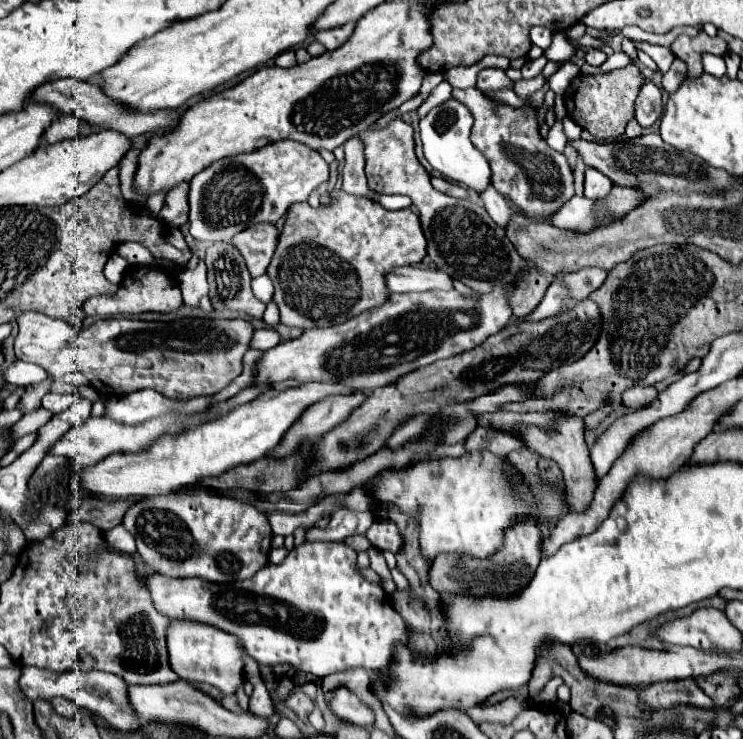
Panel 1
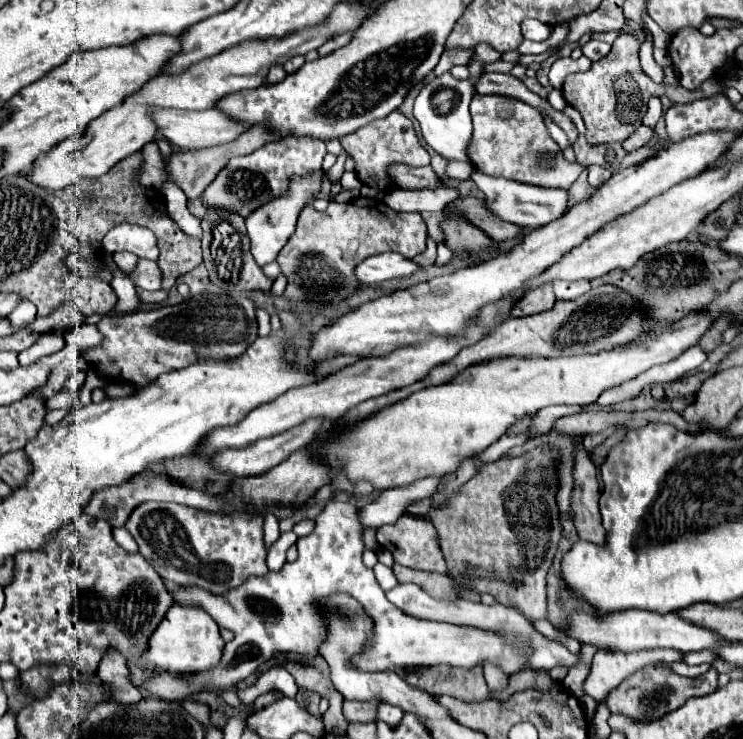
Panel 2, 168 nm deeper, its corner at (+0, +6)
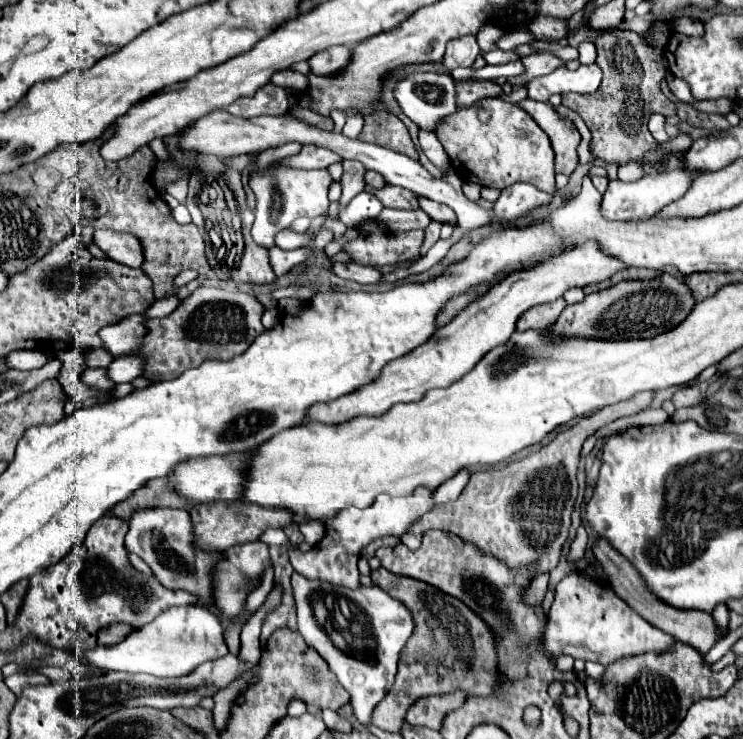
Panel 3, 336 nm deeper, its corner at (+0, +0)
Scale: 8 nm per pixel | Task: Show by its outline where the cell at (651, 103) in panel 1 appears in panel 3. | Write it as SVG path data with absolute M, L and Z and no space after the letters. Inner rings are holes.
M659 113L651 115L651 119L649 119L649 131L651 131L651 135L659 143L667 143L669 141L669 135L665 133L665 117L663 115L659 115Z

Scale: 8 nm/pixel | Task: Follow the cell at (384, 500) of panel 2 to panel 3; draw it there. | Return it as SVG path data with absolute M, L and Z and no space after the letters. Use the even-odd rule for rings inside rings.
M463 469L459 471L455 477L451 477L449 481L445 481L441 487L437 487L435 491L435 501L437 503L447 503L447 501L455 501L455 497L463 491L463 485L467 485L469 481L469 473Z

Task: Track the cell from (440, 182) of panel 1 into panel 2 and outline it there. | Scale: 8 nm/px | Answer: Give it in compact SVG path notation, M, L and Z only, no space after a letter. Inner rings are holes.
M393 165L391 179L403 189L435 189L443 185L443 181L435 175L431 165L413 167L413 169L407 165Z

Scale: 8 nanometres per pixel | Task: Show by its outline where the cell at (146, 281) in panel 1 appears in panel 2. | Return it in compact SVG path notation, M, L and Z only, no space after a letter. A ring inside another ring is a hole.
M137 287L137 297L143 301L143 303L161 303L167 299L167 291L165 289L159 289L159 291L145 291L145 289L139 289Z

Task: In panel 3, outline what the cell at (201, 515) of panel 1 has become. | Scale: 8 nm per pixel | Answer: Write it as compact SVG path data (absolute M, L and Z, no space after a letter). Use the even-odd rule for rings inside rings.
M139 509L133 513L129 521L129 533L125 537L127 551L139 555L153 571L157 581L167 589L187 589L199 597L211 607L213 601L213 569L215 563L221 559L221 553L195 553L191 549L191 517L187 517L187 509Z

